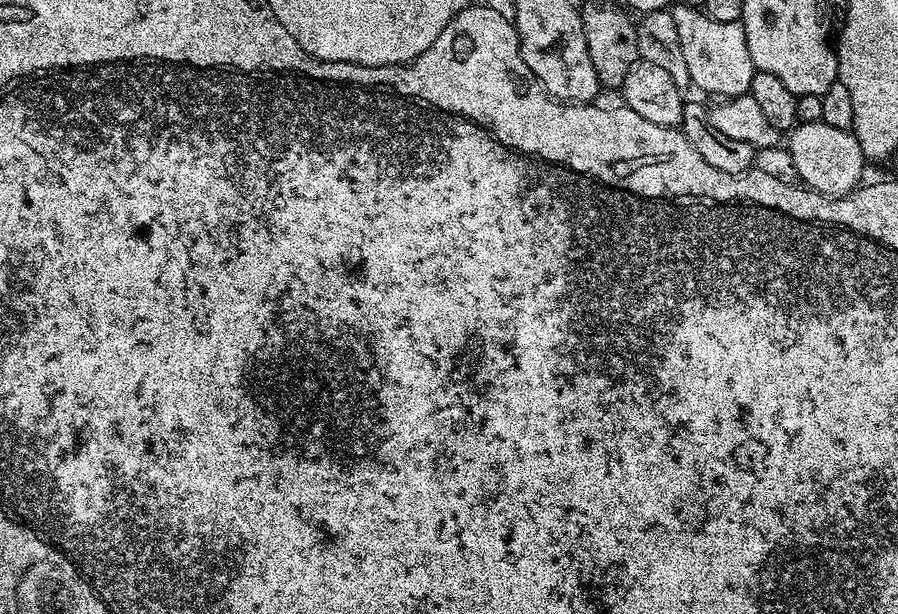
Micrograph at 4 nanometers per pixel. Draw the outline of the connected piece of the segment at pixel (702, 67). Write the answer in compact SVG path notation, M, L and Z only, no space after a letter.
M700 8L671 9L674 27L678 29L678 42L682 42L682 54L686 58L686 70L690 70L691 87L701 88L704 92L716 96L712 98L731 98L743 96L749 91L752 79L756 74L756 67L750 58L750 46L746 46L746 30L739 20L734 22L714 22Z

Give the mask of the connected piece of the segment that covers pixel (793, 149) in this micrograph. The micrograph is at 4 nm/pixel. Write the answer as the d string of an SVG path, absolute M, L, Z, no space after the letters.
M821 120L797 123L788 134L786 149L794 159L801 183L824 196L845 196L860 183L866 167L860 140L850 130L833 128Z

